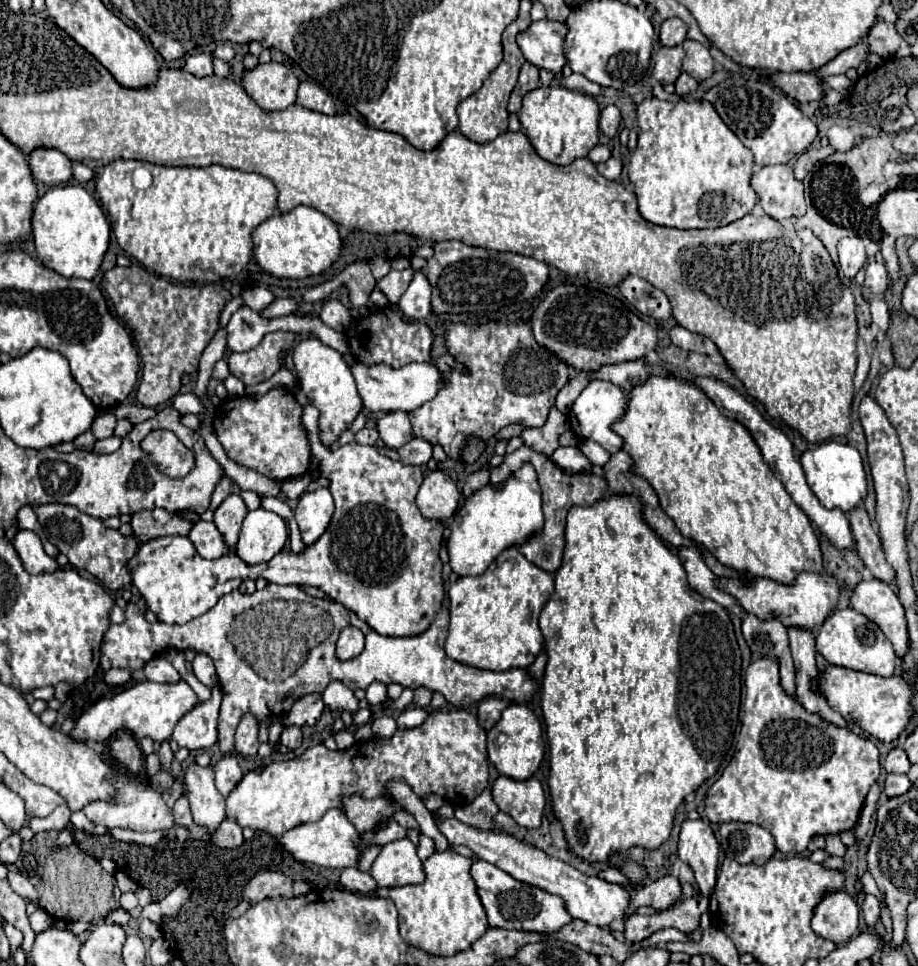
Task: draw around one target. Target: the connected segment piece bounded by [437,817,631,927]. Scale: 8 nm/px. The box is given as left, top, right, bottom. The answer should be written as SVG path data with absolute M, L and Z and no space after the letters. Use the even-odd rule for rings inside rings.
M455 817L443 819L437 825L439 825L441 833L449 839L451 845L467 845L479 859L497 865L499 869L503 869L505 873L515 877L517 881L523 881L527 885L539 887L551 895L561 897L563 903L567 905L567 913L571 913L571 917L575 917L575 919L583 919L597 927L609 927L609 923L613 919L625 917L625 911L631 901L631 893L623 885L615 885L615 883L607 883L599 877L583 875L581 871L573 869L571 865L549 857L541 849L537 849L531 843L517 839L515 835L509 835L509 833L471 829L471 825L463 825ZM465 835L467 835L467 841L465 841Z

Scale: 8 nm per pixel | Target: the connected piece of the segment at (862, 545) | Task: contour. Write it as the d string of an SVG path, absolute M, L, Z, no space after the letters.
M859 505L859 509L851 509L851 513L847 513L847 515L849 515L849 523L851 523L851 529L853 529L853 535L855 535L857 555L861 557L865 567L873 573L873 577L893 585L895 571L885 561L881 539L879 539L875 527L871 525L871 519L869 519L867 511Z

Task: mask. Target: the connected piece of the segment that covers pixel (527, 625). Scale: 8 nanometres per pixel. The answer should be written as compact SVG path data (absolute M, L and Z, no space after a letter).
M517 547L505 549L491 567L477 577L459 577L449 587L449 635L445 651L453 661L465 663L477 669L489 671L509 671L525 669L543 649L543 635L539 631L537 619L543 605L553 593L553 573L547 573L527 561Z

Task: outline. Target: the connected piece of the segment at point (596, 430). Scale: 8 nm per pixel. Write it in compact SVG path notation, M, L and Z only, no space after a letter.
M591 381L575 399L575 405L569 413L569 423L579 439L591 439L601 447L605 447L607 451L617 453L623 449L623 439L611 429L611 425L619 421L623 413L627 413L627 405L629 405L629 395L623 389L615 387L609 381Z

